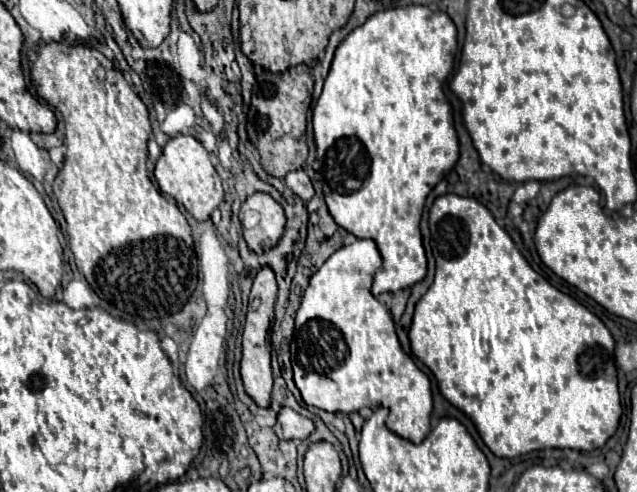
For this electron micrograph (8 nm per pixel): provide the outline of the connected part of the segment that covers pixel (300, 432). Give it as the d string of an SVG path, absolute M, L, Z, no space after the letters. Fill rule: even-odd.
M282 408L282 412L276 418L274 432L280 440L306 440L314 432L314 424L298 412Z

